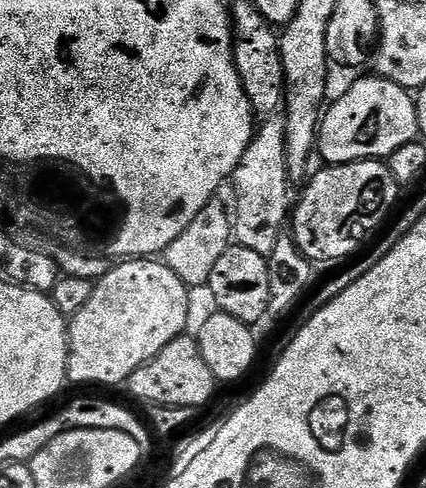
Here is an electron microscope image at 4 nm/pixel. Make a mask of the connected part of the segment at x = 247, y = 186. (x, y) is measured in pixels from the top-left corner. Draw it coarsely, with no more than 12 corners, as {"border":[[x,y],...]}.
{"border":[[267,117],[230,179],[235,243],[267,258],[288,208],[285,117]]}

